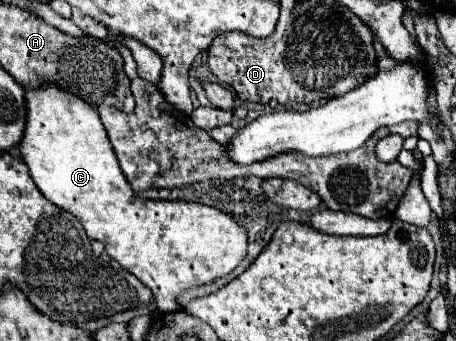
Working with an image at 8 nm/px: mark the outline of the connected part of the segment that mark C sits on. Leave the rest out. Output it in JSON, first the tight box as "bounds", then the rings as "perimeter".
{"bounds":[21,86,247,312],"perimeter":[[[41,86],[39,90],[25,90],[27,94],[27,130],[21,140],[21,156],[27,164],[33,182],[55,206],[71,212],[83,224],[91,240],[105,244],[107,254],[121,264],[123,270],[143,280],[155,294],[157,308],[161,312],[175,312],[177,296],[185,290],[193,290],[215,282],[229,274],[247,254],[245,230],[227,218],[221,210],[191,204],[183,200],[147,200],[133,192],[129,182],[119,170],[113,146],[97,112],[79,102],[73,94],[59,90],[57,86]]]}

